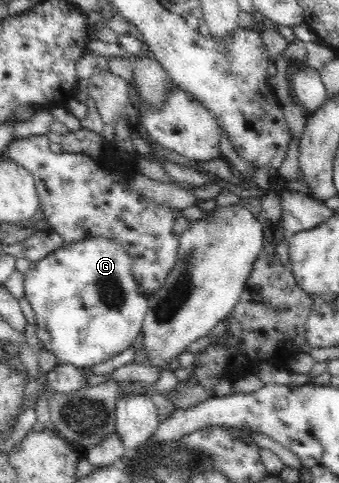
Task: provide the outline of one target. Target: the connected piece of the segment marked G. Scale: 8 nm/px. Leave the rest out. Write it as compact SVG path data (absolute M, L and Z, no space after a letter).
M98 235L64 243L45 259L30 265L24 275L24 298L34 311L37 336L59 363L91 368L132 346L143 326L148 307L148 293L134 275L133 262L121 243Z

